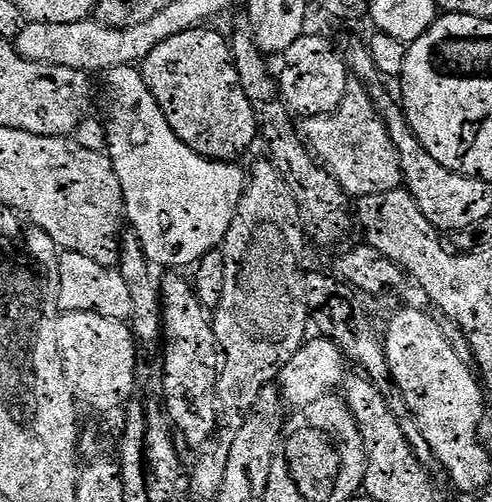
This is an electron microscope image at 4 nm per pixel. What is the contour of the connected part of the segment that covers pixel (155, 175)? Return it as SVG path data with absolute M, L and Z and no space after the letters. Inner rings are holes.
M136 66L112 67L104 72L105 79L105 115L103 114L105 132L108 135L107 154L113 163L115 173L119 177L123 211L133 218L132 230L143 241L149 238L162 239L165 243L144 244L145 258L154 268L169 267L165 269L192 268L201 262L207 252L220 248L225 241L225 235L231 229L231 221L237 212L241 194L245 191L247 182L246 172L240 171L233 161L218 161L204 159L195 153L167 125L167 117L163 117L163 109L159 109L159 101L147 89L147 81L141 76ZM149 203L165 203L157 211L157 216L149 216Z

